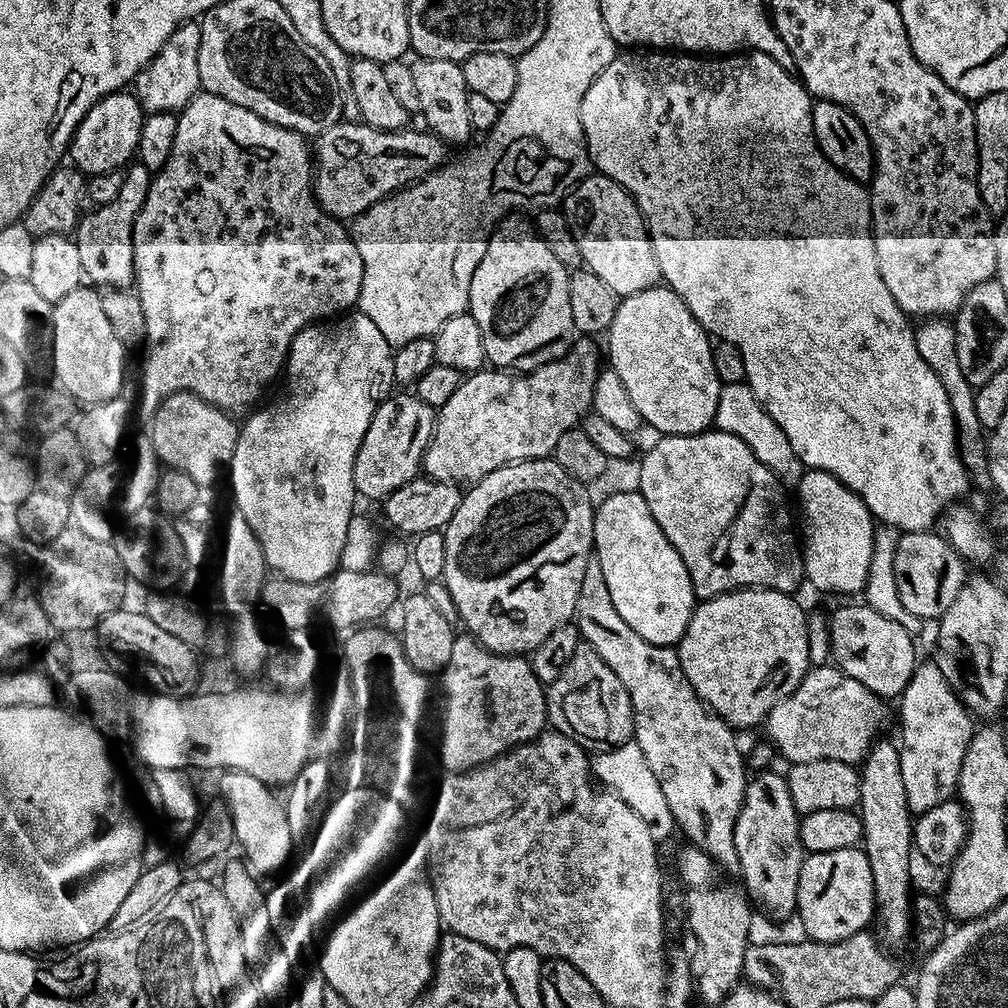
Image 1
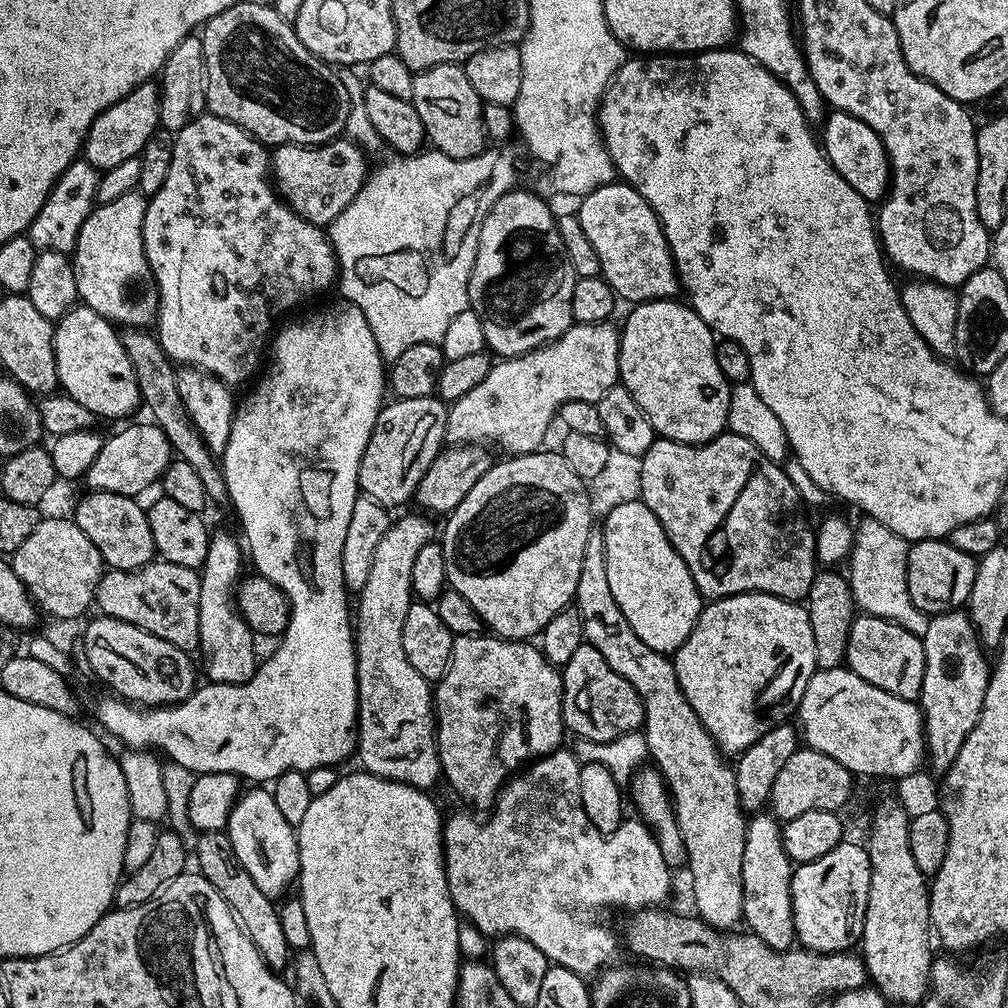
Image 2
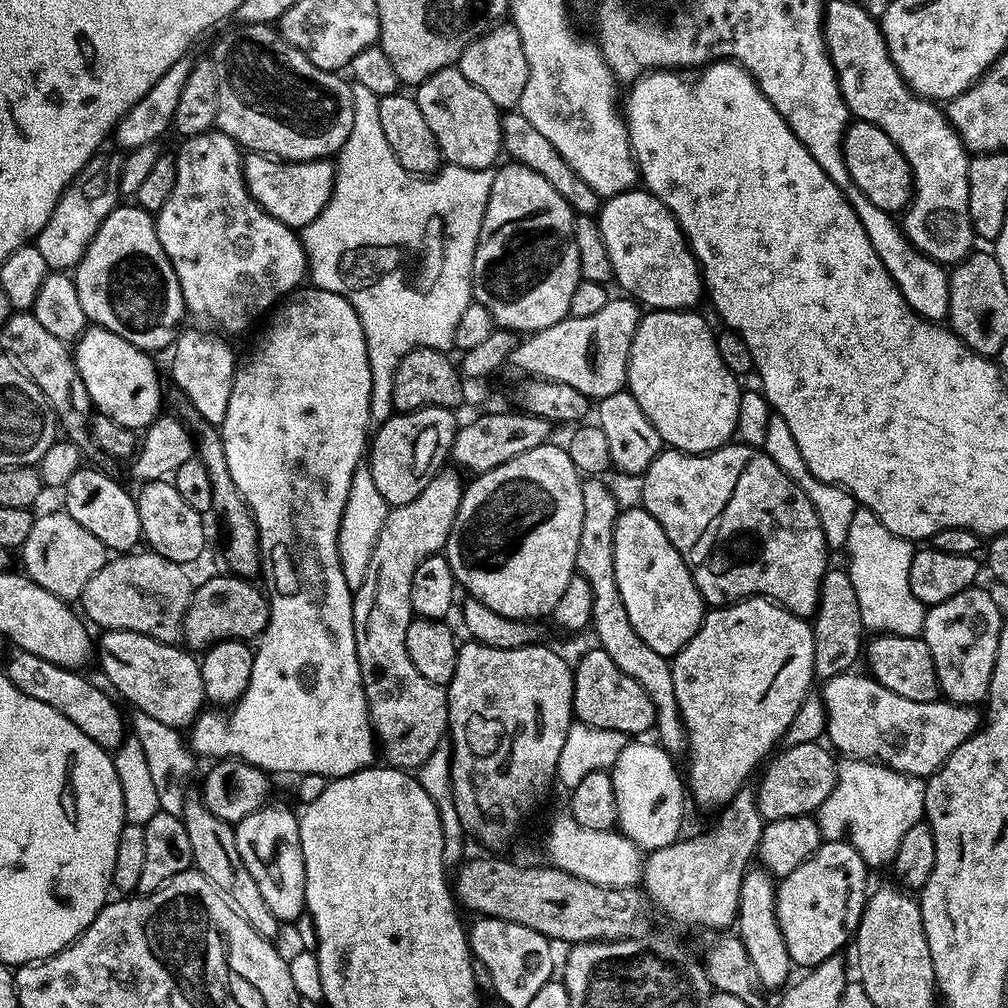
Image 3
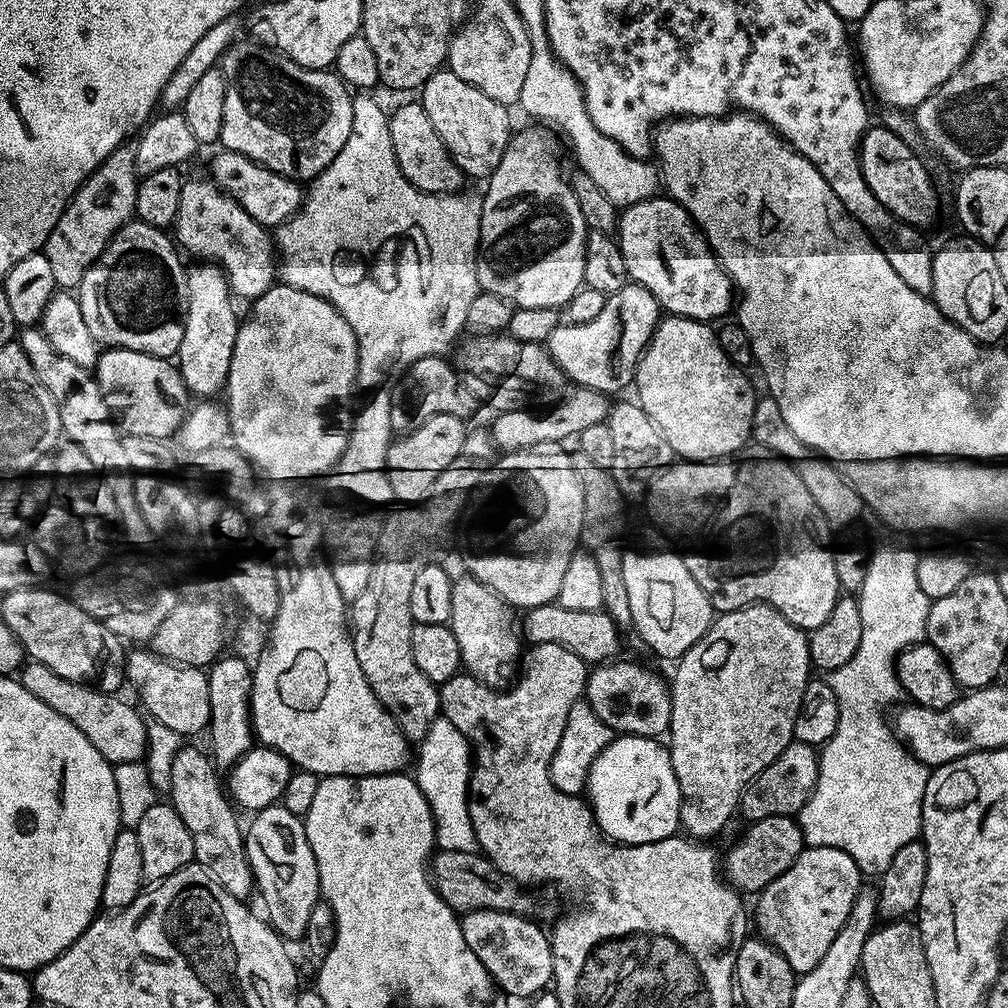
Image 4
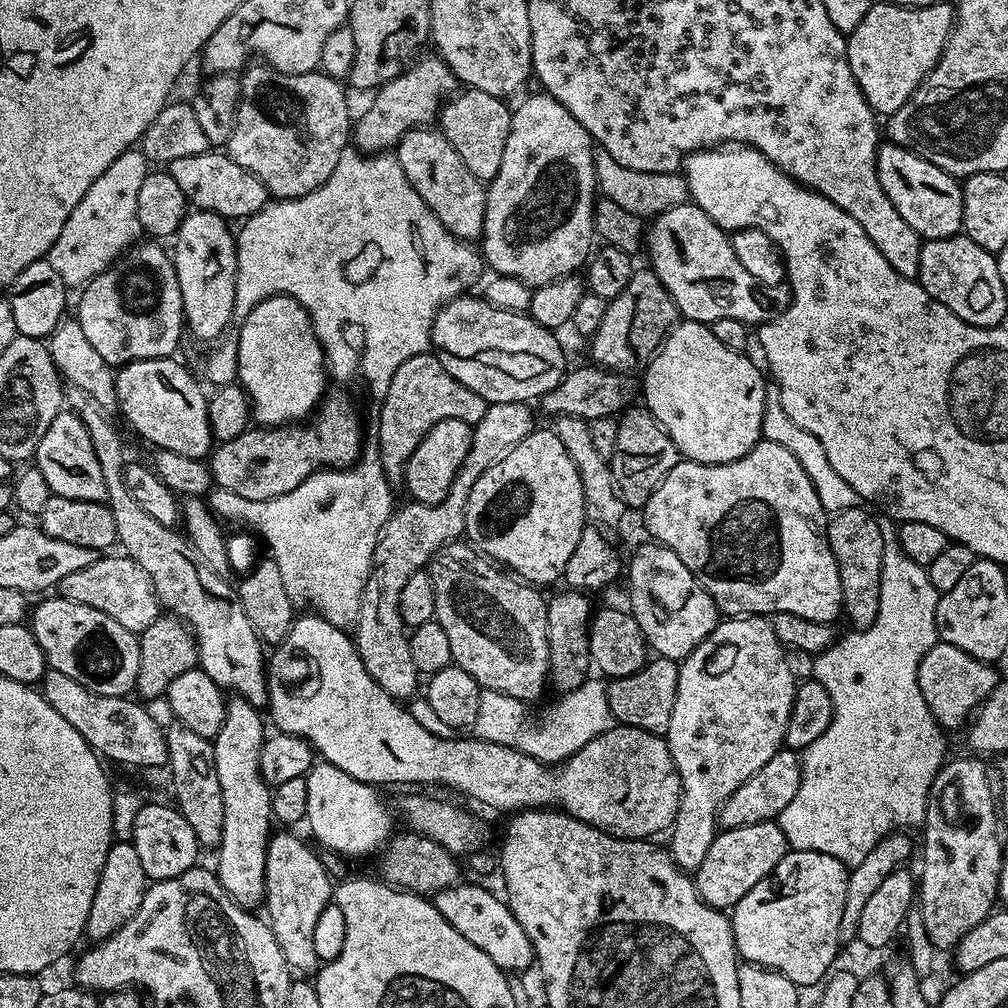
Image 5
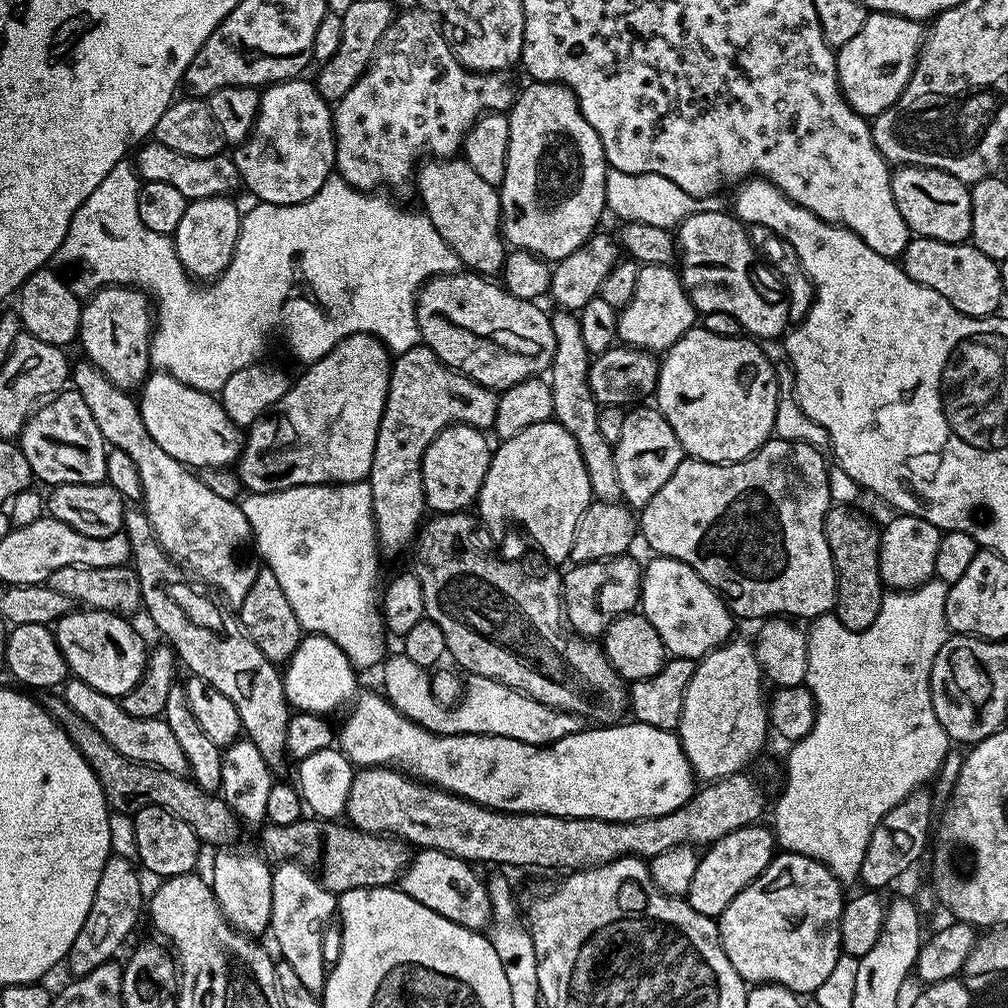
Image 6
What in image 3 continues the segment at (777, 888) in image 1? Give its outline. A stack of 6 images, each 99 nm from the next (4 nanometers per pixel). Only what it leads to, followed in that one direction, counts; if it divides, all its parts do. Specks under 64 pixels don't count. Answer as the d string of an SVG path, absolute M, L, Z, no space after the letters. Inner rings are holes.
M749 867L740 883L738 914L734 925L742 946L746 946L750 966L754 966L757 985L764 990L780 987L783 989L789 983L788 975L794 972L792 959L786 950L786 938L782 938L782 930L776 917L776 886L777 881L767 868Z

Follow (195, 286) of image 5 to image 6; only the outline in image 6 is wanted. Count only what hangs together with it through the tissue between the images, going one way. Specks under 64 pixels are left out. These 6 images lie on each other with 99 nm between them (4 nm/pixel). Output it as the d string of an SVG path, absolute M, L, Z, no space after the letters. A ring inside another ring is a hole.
M227 195L189 200L186 214L182 214L178 222L178 230L174 233L176 253L183 268L197 281L215 280L224 273L226 266L230 266L234 258L240 233L242 208L239 208L232 199L231 195Z

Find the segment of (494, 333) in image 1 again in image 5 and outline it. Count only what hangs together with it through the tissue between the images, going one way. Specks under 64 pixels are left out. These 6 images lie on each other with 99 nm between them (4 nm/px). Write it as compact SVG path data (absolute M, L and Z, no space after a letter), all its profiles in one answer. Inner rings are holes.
M539 94L540 96L528 96L520 105L515 105L512 121L510 122L510 134L506 138L506 151L502 154L502 166L498 166L498 174L487 185L488 197L486 198L486 218L484 219L484 234L482 237L482 260L488 264L491 270L498 276L509 276L518 278L523 284L529 286L541 286L554 283L563 276L571 276L577 271L576 267L583 265L589 259L593 251L594 229L592 226L592 205L598 199L598 189L596 186L596 152L594 151L594 141L591 134L552 96Z

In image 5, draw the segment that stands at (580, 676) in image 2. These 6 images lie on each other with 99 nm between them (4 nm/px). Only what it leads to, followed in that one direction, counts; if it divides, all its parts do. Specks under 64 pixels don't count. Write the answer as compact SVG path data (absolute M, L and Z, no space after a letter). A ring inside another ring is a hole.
M665 656L649 659L634 674L617 676L608 684L608 697L613 721L625 728L640 728L661 738L667 737L670 718L674 714L674 698L678 698L679 663Z

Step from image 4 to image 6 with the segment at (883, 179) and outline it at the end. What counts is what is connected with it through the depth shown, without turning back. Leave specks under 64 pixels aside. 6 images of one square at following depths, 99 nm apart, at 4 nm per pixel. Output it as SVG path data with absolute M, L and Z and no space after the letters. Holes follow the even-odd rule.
M900 166L893 171L892 189L902 218L906 218L909 229L916 236L955 244L963 244L971 237L970 188L958 178L933 168Z

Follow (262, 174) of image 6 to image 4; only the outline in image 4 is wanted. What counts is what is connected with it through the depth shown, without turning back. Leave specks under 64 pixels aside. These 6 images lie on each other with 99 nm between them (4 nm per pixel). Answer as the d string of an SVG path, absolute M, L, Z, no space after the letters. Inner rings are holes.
M240 38L232 43L225 50L223 56L220 57L218 67L224 71L224 77L226 78L226 107L222 114L222 134L218 141L221 149L242 154L246 158L250 158L254 162L258 162L262 166L274 170L278 174L301 182L315 180L322 170L326 170L326 166L330 166L330 162L334 162L334 158L338 158L342 146L346 146L346 138L350 138L350 130L354 122L354 110L352 109L353 93L350 91L349 86L338 77L335 71L321 70L319 68L303 68L294 63L289 56L281 56L279 52L251 38L245 38L245 40Z

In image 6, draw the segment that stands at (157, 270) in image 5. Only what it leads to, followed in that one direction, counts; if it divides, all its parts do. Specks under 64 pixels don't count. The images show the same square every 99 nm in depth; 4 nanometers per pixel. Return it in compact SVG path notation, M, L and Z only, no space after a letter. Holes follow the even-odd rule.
M131 286L101 288L87 297L80 309L78 344L84 347L83 355L98 366L114 386L143 385L150 375L154 308L148 293Z

